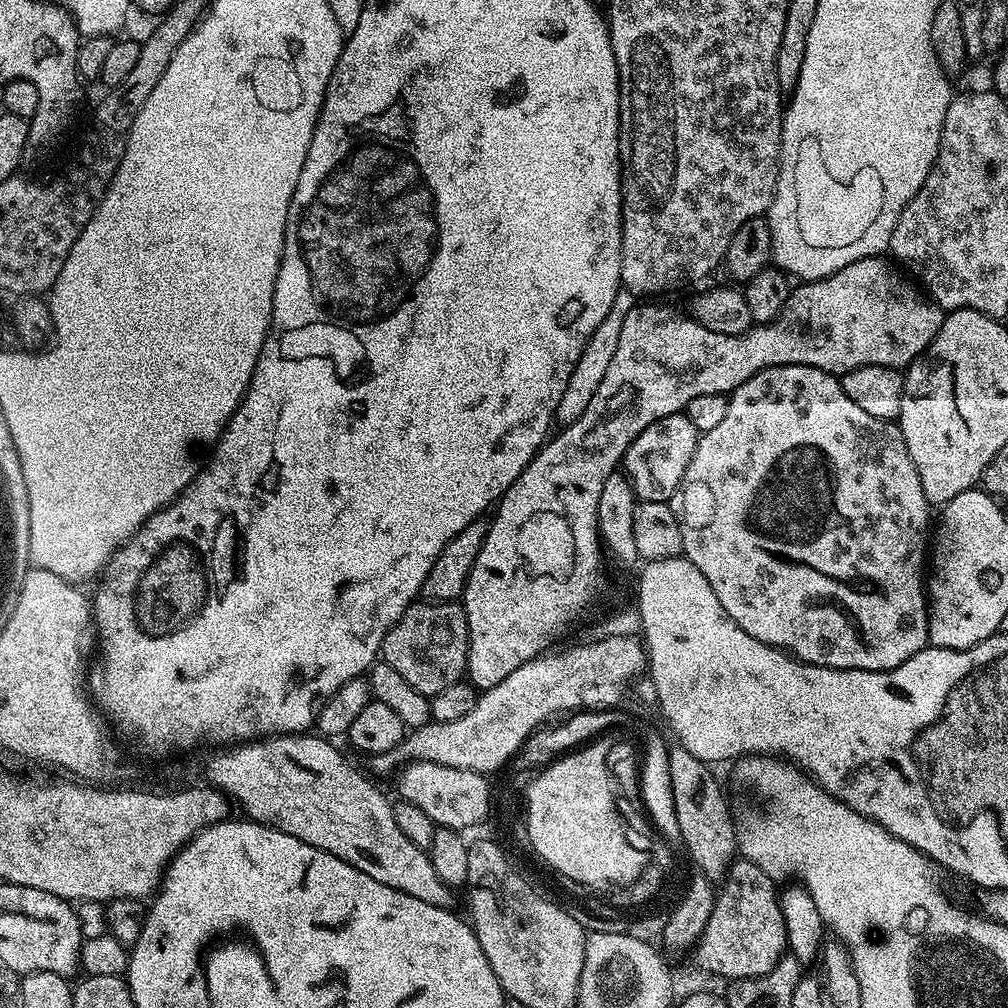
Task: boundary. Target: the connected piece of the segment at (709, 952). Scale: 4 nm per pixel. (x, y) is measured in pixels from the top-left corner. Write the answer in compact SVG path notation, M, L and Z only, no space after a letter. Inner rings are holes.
M737 858L733 860L728 875L724 877L716 893L714 910L710 914L710 922L706 922L706 930L697 942L694 955L696 964L704 972L712 976L725 976L725 981L735 982L749 980L755 976L765 976L786 954L788 935L786 934L786 922L782 918L782 906L780 905L780 892L777 881L758 870L754 862Z

